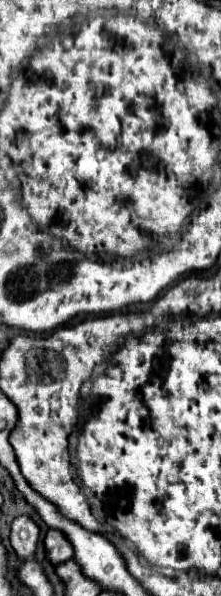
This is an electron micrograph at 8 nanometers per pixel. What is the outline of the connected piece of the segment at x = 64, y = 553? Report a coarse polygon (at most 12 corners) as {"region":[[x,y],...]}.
{"region":[[46,533],[48,561],[52,565],[68,561],[74,553],[62,533]]}

